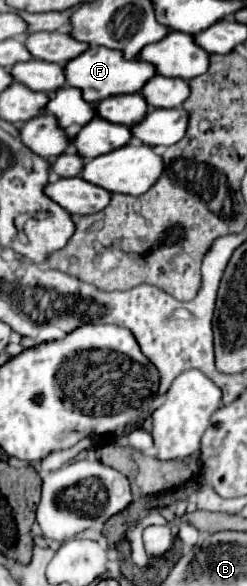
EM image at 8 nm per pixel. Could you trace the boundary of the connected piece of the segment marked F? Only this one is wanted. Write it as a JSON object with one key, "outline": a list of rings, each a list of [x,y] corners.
{"outline":[[[89,46],[87,52],[79,54],[75,60],[69,60],[63,72],[65,72],[67,84],[79,88],[83,92],[83,100],[95,104],[109,96],[139,92],[143,84],[155,74],[155,66],[149,62],[139,62],[139,60],[125,60],[119,50],[111,50],[103,46]]]}

